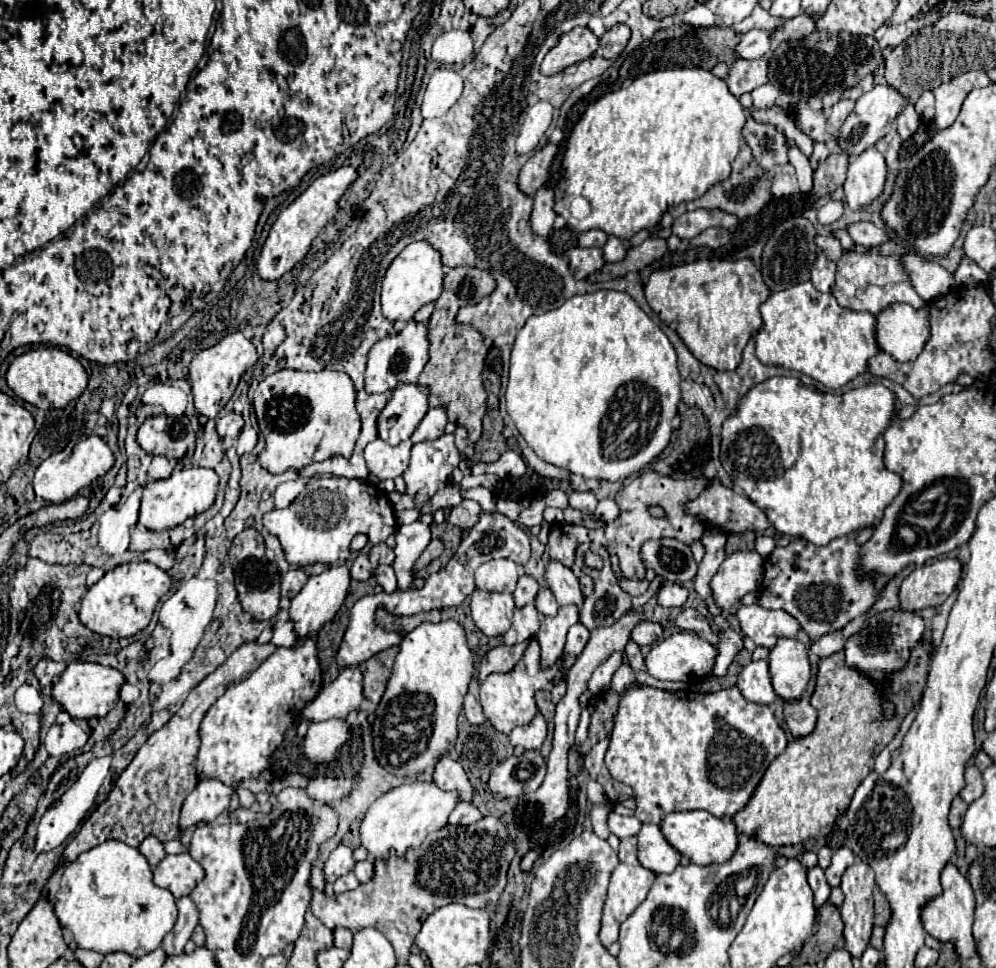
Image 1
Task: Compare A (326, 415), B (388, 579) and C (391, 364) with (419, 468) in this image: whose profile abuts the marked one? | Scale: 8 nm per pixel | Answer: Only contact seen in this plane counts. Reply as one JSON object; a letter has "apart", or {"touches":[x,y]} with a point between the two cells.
{"A":"apart","B":"apart","C":"apart"}

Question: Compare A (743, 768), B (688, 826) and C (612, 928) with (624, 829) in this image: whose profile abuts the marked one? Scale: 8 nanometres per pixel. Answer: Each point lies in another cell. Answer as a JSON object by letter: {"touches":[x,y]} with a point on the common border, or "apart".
{"A":{"touches":[638,819]},"B":"apart","C":{"touches":[628,836]}}

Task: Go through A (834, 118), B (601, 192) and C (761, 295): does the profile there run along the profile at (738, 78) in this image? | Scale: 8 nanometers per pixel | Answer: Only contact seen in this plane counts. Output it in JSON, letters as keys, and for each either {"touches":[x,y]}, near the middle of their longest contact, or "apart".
{"A":"apart","B":{"touches":[729,90]},"C":"apart"}

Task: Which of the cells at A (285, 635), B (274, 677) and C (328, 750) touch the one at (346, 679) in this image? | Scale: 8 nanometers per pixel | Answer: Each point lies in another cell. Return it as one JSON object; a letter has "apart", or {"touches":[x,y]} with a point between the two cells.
{"A":"apart","B":{"touches":[310,700]},"C":{"touches":[327,718]}}

